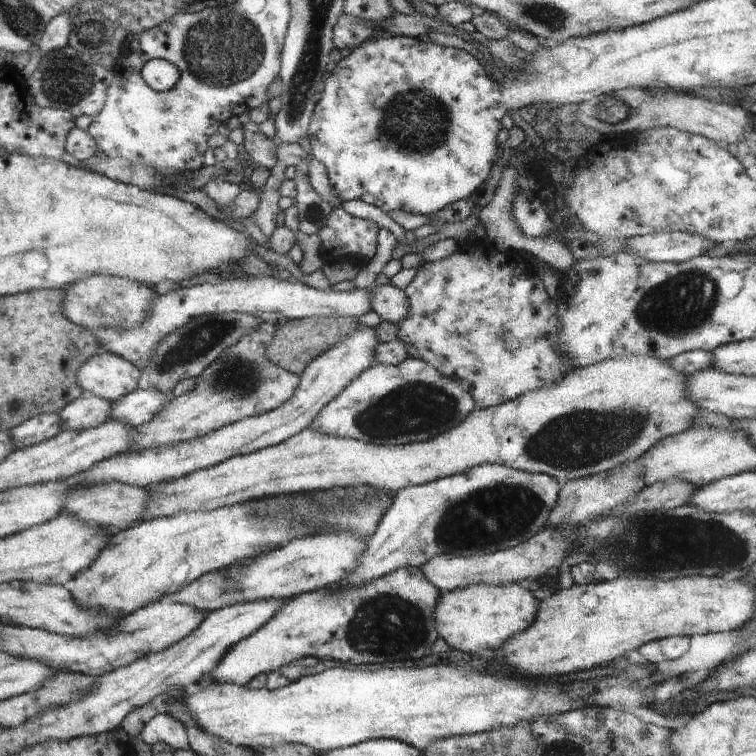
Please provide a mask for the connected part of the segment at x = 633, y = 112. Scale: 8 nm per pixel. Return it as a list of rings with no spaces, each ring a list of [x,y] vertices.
[[[640,87],[620,89],[596,98],[577,112],[577,120],[602,135],[611,132],[645,132],[654,127],[674,127],[681,131],[705,136],[718,141],[727,140],[732,144],[741,143],[748,132],[754,130],[755,116],[740,105],[715,103],[696,93],[661,90],[652,92]]]

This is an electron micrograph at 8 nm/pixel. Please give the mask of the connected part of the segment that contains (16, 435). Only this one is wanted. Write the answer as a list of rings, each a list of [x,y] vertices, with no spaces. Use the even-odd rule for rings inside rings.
[[[59,412],[39,414],[29,418],[21,425],[9,431],[16,449],[37,445],[42,441],[48,441],[56,437],[62,431]]]

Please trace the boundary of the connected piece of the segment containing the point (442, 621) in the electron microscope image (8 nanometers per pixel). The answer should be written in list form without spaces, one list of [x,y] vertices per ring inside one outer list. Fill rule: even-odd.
[[[480,583],[441,593],[437,602],[436,619],[438,634],[452,648],[470,655],[486,648],[497,649],[509,637],[526,630],[536,620],[536,600],[518,583],[489,585]]]

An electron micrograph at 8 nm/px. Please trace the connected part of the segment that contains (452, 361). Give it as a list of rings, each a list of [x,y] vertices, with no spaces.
[[[497,250],[496,254],[488,254],[488,252],[480,252],[480,256],[476,254],[466,254],[466,252],[453,252],[449,257],[439,261],[425,261],[417,269],[418,272],[414,280],[405,288],[404,292],[409,300],[408,316],[398,324],[397,339],[406,345],[407,354],[415,359],[422,359],[437,368],[446,378],[454,379],[463,391],[473,395],[474,402],[478,409],[487,409],[500,405],[503,401],[513,401],[515,398],[522,396],[532,390],[540,390],[548,387],[550,384],[557,385],[565,380],[566,374],[574,370],[571,360],[564,356],[560,356],[558,352],[558,332],[560,328],[556,314],[552,314],[556,310],[556,304],[550,300],[550,296],[546,294],[542,280],[538,274],[532,272],[517,273],[516,262],[510,260],[510,264],[506,266],[506,262],[502,260],[504,253],[500,254]]]

